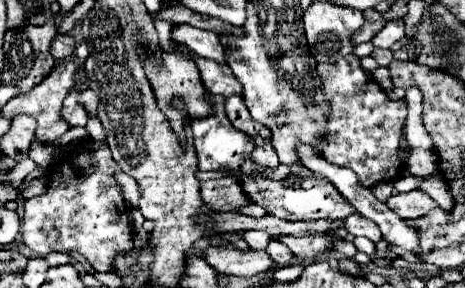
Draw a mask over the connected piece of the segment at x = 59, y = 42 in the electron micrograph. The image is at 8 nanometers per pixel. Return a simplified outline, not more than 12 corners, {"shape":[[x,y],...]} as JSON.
{"shape":[[69,34],[55,36],[51,54],[65,60],[75,52],[75,40]]}

